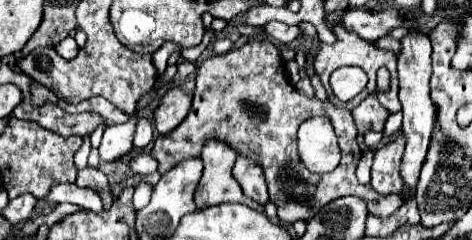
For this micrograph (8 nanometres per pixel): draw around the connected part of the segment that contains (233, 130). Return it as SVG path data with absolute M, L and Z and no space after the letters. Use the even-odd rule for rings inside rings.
M249 41L241 49L225 55L213 55L197 69L197 89L193 107L185 121L171 133L159 135L151 155L159 161L159 173L167 173L179 161L201 157L207 139L219 139L239 155L257 161L263 167L271 201L279 209L281 223L295 223L297 219L309 221L323 205L345 195L355 195L367 203L371 215L389 217L403 205L397 193L381 195L371 185L361 185L355 177L355 167L361 159L361 149L355 141L357 129L351 111L337 109L331 101L301 95L285 77L285 67L277 45L269 41ZM315 115L327 115L335 127L339 147L343 151L341 163L331 173L311 173L305 169L297 155L297 129L303 121Z

